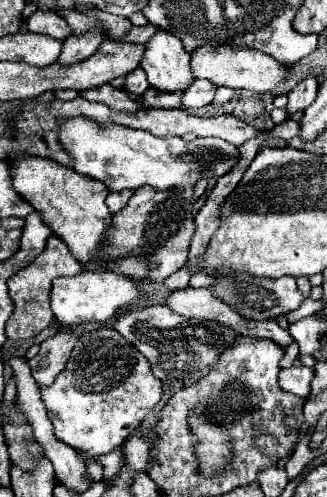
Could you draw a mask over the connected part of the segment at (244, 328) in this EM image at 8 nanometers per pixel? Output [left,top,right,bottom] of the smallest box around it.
[166,286,292,350]

